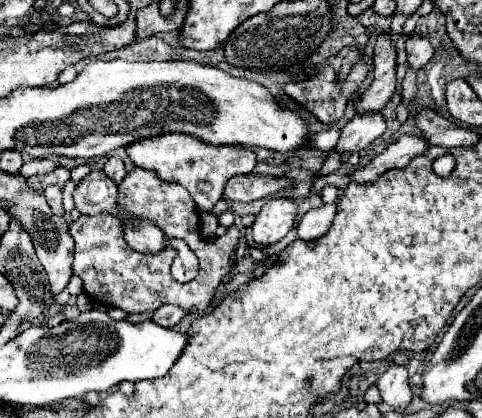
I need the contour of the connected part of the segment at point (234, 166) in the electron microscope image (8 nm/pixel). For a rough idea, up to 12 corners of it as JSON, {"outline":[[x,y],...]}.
{"outline":[[186,134],[126,148],[140,168],[182,184],[202,212],[256,152]]}

